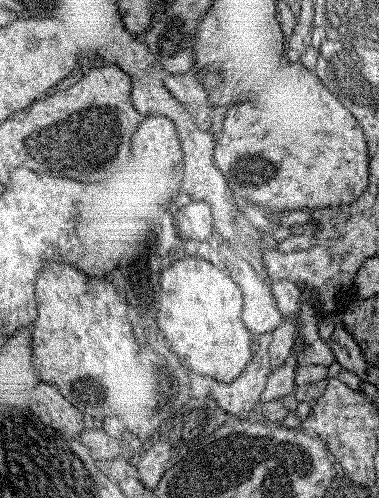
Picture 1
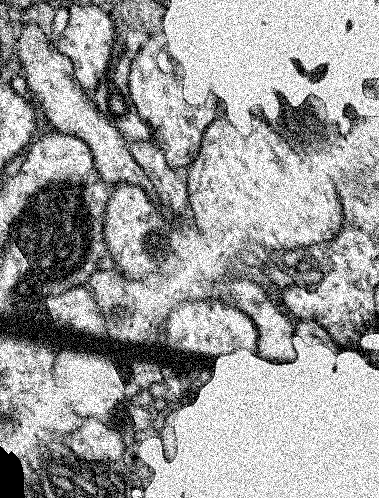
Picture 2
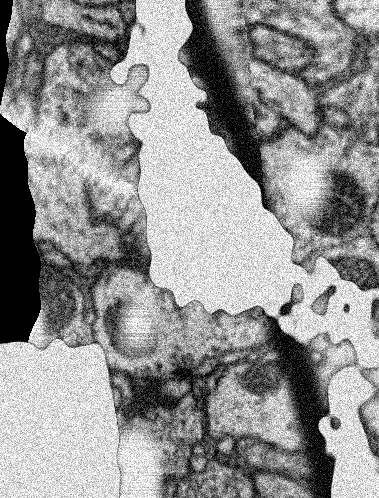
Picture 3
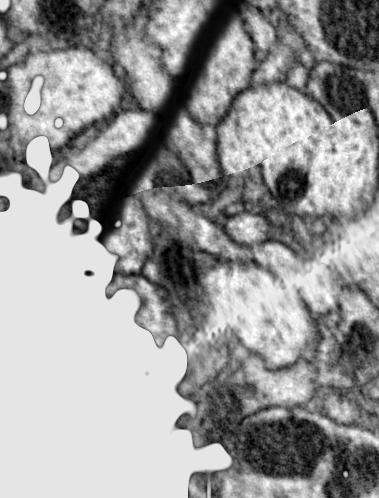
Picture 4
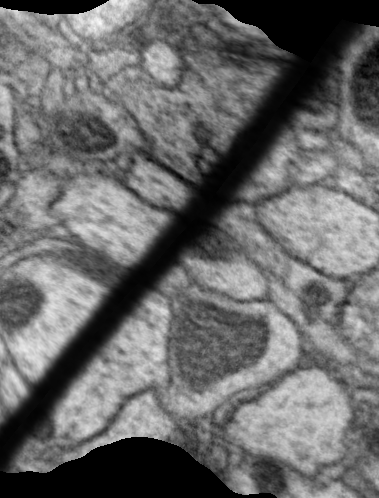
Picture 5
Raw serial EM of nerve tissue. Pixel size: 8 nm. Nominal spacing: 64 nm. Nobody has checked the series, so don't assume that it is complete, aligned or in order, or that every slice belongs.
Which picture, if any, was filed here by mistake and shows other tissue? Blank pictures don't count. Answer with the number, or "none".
3

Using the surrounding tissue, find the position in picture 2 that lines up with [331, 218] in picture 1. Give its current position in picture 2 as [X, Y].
[323, 251]

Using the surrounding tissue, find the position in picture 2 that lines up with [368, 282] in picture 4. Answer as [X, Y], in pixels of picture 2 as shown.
[335, 324]

